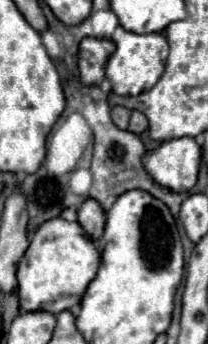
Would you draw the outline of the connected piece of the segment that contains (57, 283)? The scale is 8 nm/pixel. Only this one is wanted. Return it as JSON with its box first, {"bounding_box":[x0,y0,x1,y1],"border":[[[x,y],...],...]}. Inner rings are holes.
{"bounding_box":[19,216,101,312],"border":[[[61,216],[47,220],[37,228],[25,256],[19,260],[19,304],[25,312],[45,310],[63,312],[81,302],[81,296],[97,274],[101,254],[79,222],[67,222]]]}

